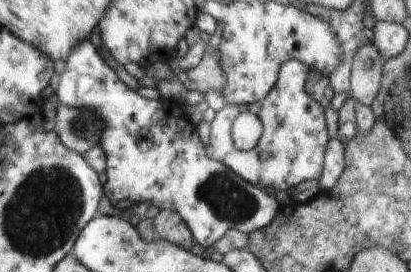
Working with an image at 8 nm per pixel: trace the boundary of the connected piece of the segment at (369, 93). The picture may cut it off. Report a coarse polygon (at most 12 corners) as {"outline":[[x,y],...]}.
{"outline":[[360,44],[350,95],[370,106],[380,90],[384,60]]}

